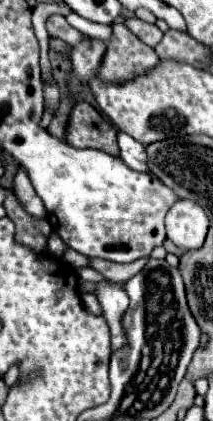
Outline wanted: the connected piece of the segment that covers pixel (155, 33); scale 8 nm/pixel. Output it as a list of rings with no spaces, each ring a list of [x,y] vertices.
[[[137,17],[127,19],[125,25],[127,25],[143,43],[147,43],[147,45],[151,45],[151,47],[155,47],[155,45],[161,41],[161,37],[163,37],[163,31],[161,31],[157,25],[147,23],[147,21],[141,21],[141,19],[137,19]]]

